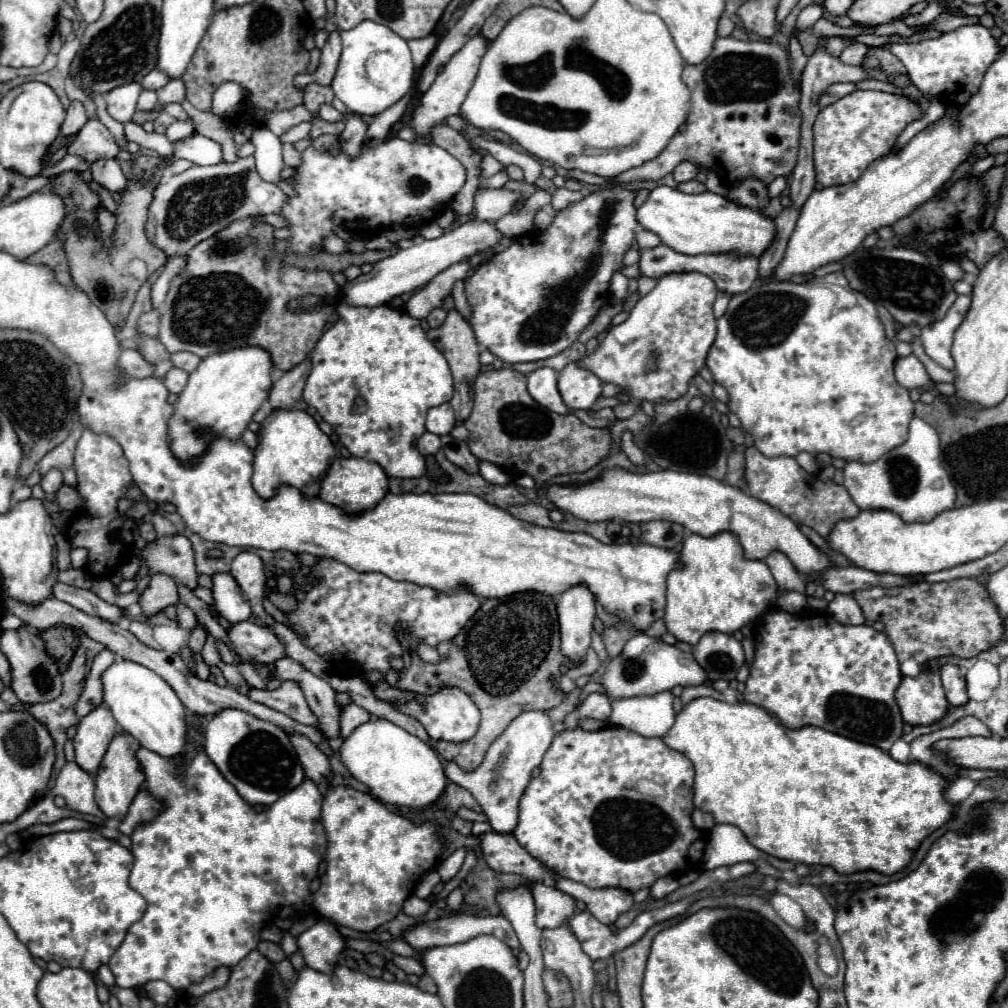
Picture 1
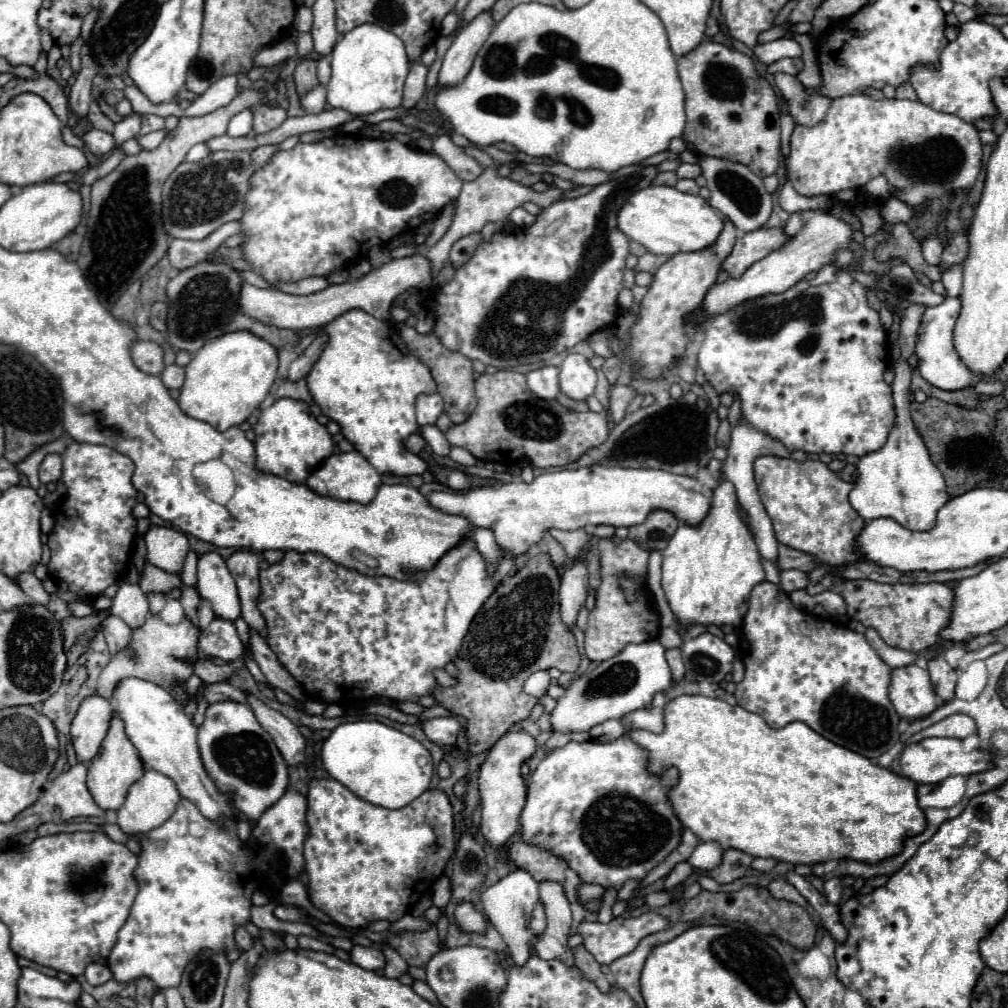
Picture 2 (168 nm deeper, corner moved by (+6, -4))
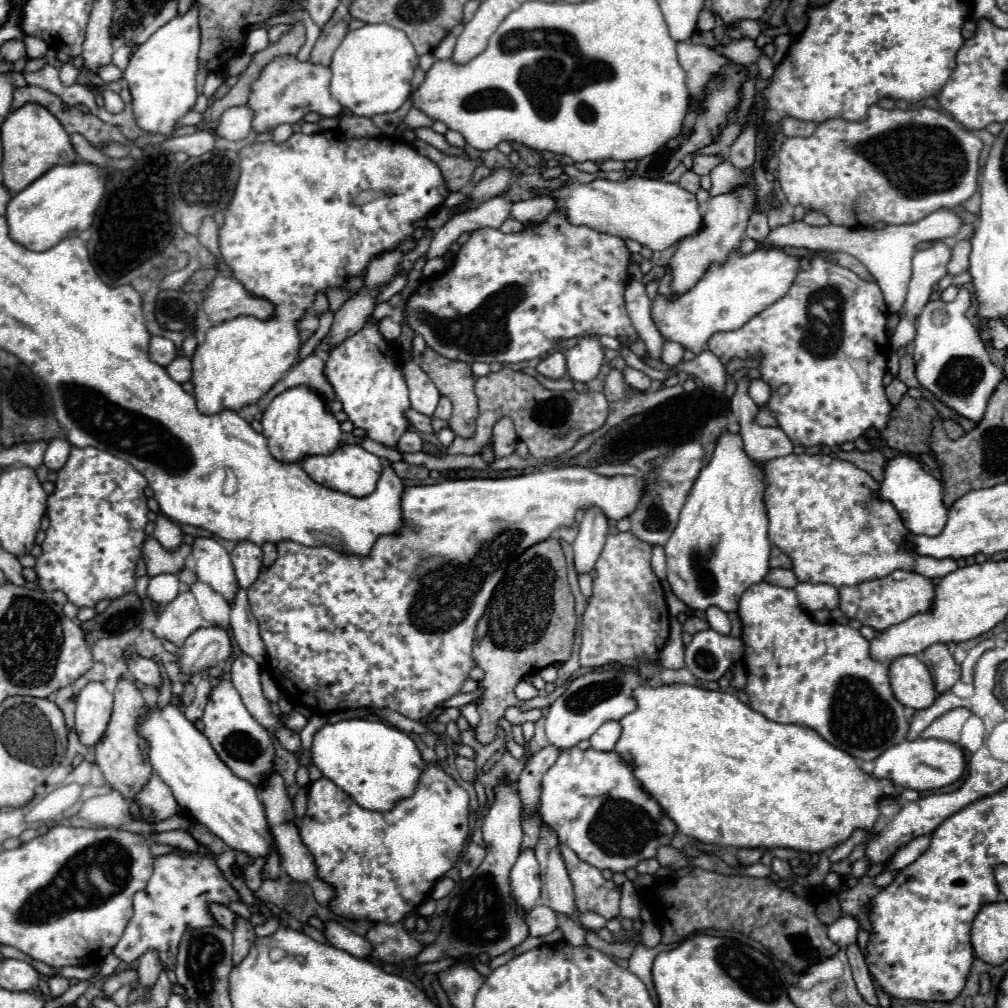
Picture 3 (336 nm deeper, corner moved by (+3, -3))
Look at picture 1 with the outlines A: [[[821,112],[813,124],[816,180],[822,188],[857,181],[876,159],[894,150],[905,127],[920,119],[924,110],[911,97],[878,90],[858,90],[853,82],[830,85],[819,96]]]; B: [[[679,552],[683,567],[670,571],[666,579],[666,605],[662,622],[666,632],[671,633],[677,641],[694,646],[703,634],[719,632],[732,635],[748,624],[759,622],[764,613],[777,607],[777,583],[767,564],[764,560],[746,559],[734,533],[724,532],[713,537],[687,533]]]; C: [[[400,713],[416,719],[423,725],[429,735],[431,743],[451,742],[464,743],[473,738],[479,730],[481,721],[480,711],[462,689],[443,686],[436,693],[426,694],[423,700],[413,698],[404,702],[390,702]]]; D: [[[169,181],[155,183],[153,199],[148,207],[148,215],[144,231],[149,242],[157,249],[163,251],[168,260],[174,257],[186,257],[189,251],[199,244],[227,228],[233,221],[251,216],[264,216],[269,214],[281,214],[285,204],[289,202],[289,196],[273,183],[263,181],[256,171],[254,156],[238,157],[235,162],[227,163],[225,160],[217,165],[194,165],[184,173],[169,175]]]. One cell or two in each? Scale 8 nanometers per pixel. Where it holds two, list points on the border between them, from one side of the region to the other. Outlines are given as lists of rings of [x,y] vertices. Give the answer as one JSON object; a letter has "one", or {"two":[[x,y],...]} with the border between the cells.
{"A":{"two":[[857,90],[853,90],[835,102],[822,107]]},"B":"one","C":"one","D":"one"}

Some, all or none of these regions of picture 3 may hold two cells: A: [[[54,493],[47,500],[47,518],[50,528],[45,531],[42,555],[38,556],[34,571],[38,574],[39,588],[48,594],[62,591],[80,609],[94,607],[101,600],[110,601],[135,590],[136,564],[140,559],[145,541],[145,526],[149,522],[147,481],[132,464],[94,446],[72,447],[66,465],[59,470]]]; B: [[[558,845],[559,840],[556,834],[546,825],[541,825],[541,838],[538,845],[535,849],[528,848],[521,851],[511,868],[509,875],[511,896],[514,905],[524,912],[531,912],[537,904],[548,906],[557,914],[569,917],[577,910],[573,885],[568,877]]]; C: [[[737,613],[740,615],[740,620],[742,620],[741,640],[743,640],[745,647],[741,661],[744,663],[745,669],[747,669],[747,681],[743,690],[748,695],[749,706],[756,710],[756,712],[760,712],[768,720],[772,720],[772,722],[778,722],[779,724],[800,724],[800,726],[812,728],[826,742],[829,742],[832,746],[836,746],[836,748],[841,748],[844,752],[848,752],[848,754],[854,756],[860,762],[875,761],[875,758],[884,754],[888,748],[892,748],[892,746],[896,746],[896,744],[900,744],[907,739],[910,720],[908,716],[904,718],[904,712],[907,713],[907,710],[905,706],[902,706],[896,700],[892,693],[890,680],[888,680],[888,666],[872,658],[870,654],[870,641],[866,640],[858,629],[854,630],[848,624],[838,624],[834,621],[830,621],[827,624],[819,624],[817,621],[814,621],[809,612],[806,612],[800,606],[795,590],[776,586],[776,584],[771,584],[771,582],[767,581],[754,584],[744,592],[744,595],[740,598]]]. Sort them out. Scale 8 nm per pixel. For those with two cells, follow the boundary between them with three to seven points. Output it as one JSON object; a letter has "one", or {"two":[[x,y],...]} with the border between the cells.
{"A":"one","B":{"two":[[534,849],[533,852],[539,868],[541,883],[540,903]]},"C":"one"}

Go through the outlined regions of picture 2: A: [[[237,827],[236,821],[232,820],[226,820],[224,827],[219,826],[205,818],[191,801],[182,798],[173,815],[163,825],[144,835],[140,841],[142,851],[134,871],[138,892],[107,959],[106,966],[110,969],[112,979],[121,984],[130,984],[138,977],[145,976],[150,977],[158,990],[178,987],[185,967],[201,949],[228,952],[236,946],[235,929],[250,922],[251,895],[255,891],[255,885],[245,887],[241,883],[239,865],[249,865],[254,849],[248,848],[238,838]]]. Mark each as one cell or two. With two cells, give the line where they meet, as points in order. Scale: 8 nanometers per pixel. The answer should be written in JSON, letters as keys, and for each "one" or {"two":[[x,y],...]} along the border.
{"A":"one"}

